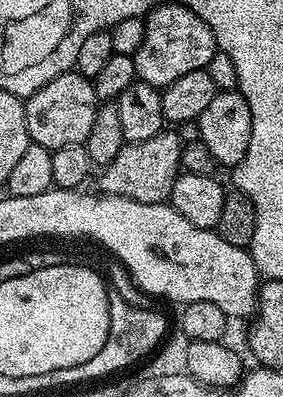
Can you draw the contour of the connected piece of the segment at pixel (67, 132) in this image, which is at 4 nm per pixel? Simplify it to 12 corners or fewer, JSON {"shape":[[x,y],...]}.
{"shape":[[72,71],[23,101],[31,144],[86,143],[100,104]]}

